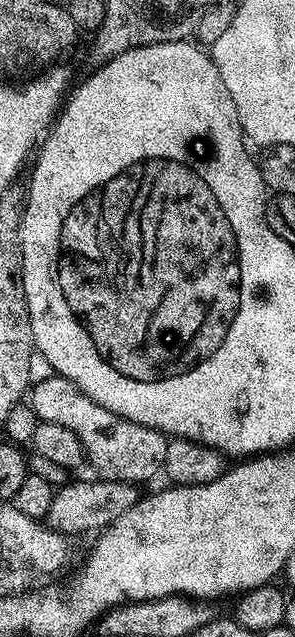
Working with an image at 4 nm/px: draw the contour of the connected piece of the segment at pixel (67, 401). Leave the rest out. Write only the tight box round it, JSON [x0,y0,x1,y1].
[27,375,169,483]

